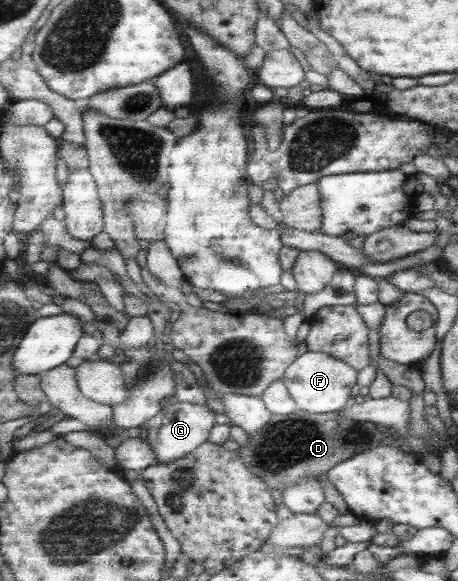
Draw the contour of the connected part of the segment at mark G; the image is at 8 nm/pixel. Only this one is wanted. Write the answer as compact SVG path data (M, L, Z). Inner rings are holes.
M175 397L161 408L161 411L146 421L142 427L147 429L146 441L155 452L156 463L173 463L187 457L194 449L208 440L210 429L217 424L208 406L177 402Z

